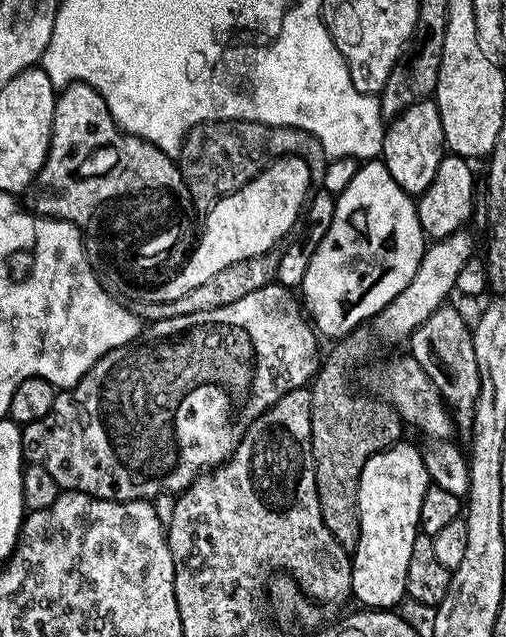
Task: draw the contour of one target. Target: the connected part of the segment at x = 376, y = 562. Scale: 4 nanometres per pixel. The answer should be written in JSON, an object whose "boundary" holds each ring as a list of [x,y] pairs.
{"boundary":[[[399,443],[389,445],[384,451],[372,455],[360,471],[360,491],[358,492],[358,510],[360,511],[360,543],[352,550],[352,587],[350,592],[359,606],[367,609],[393,610],[406,597],[406,572],[408,559],[412,559],[412,543],[419,535],[420,499],[430,486],[431,479],[422,462],[422,450],[416,444]]]}

